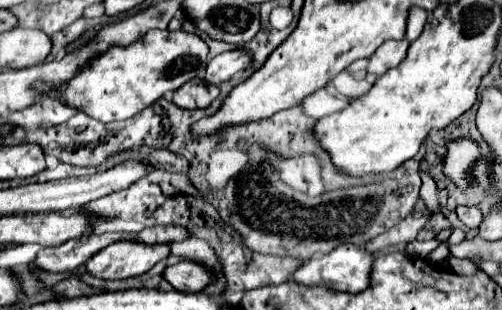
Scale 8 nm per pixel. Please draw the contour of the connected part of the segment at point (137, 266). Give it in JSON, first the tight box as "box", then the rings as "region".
{"box":[84,241,168,279],"region":[[[118,241],[96,253],[84,269],[98,279],[128,279],[150,271],[168,255],[168,245],[136,245],[134,241]]]}

